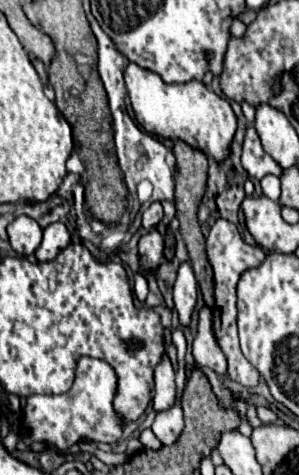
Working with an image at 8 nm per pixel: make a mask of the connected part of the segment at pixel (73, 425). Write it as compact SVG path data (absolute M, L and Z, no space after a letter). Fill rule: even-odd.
M80 358L74 386L66 394L32 394L26 398L24 426L30 428L32 434L26 436L24 442L48 442L58 450L68 450L80 440L116 444L124 428L124 420L116 414L112 406L116 384L118 376L110 364L96 358Z

